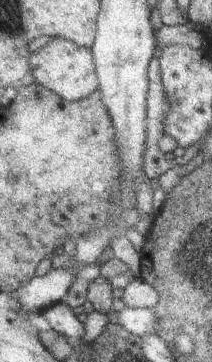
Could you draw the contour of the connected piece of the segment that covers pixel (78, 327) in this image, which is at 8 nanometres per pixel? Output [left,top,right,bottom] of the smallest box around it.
[41,301,85,342]

